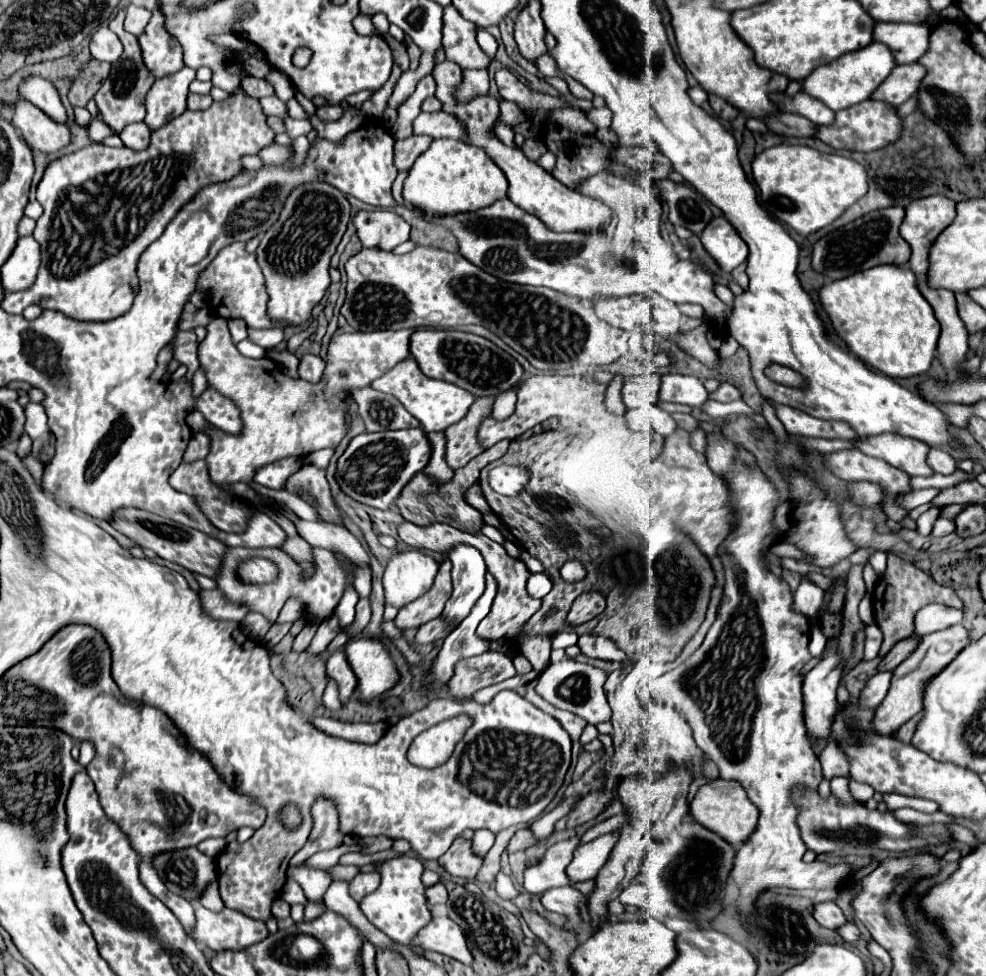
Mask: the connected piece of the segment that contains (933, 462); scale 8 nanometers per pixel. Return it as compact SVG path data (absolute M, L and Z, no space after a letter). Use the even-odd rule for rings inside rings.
M930 449L930 453L928 453L928 465L936 473L942 473L942 475L950 475L956 469L954 459L946 451L942 451L942 449Z

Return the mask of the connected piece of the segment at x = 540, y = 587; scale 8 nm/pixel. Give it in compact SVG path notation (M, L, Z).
M532 573L528 579L528 593L536 599L542 599L552 589L552 581L544 573Z

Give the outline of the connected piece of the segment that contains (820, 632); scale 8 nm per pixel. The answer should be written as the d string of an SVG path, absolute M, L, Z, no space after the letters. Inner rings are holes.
M816 623L810 631L810 653L814 653L812 657L818 657L826 647L826 635L824 635L824 629L820 623Z

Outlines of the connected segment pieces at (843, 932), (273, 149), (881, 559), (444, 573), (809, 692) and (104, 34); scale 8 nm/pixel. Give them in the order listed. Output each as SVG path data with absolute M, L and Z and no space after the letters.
M844 923L844 925L838 927L836 931L838 931L838 935L840 935L844 941L848 941L848 943L856 941L858 935L860 935L860 931L858 931L858 927L856 927L854 923Z
M270 143L264 151L258 153L258 157L260 157L266 165L282 165L282 163L288 159L286 153L288 153L286 147L276 145L276 143Z
M876 551L876 553L870 557L870 565L874 567L876 575L884 575L884 571L886 571L886 553Z
M444 559L432 589L424 593L420 599L416 599L414 603L408 603L408 607L402 607L394 625L402 631L416 629L428 623L430 619L440 617L448 601L448 595L452 595L452 579L450 579L450 563L448 559Z
M834 649L824 661L820 661L812 671L808 671L804 679L804 725L810 739L820 741L832 735L832 719L836 717L836 711L838 711L836 689L838 689L840 677L842 677L842 659Z
M100 27L90 41L90 53L94 59L98 61L106 61L106 63L114 63L116 59L120 59L122 55L122 43L116 37L116 33L112 33L108 27Z

